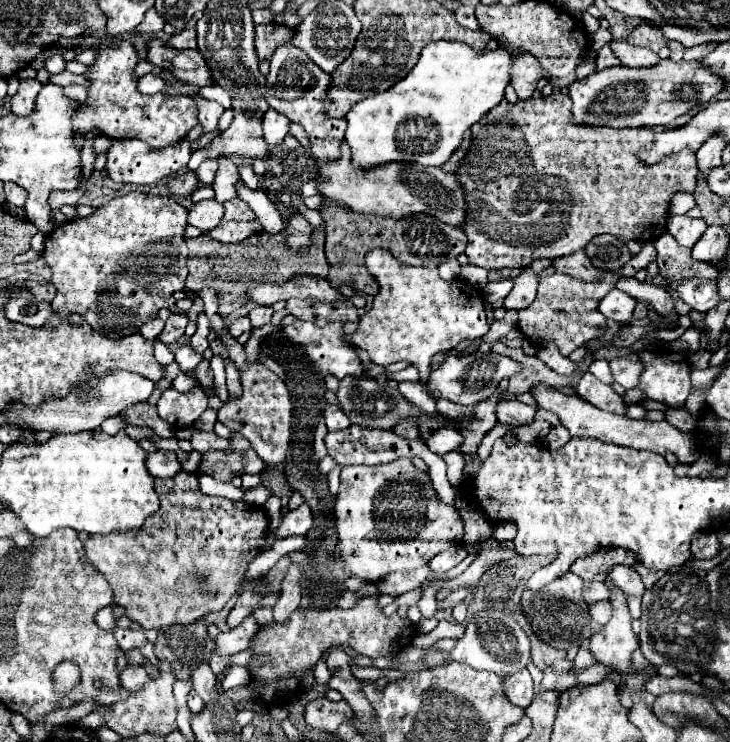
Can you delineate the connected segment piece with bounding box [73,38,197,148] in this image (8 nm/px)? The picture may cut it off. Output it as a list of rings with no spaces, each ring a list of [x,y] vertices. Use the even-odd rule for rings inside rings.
[[[117,38],[113,46],[101,46],[95,52],[97,60],[89,66],[87,74],[91,80],[91,86],[87,90],[89,104],[83,104],[83,110],[79,110],[73,118],[73,126],[77,126],[79,134],[101,128],[105,136],[111,136],[115,140],[137,138],[153,148],[161,148],[181,142],[197,124],[197,104],[189,96],[167,96],[163,92],[143,96],[137,92],[137,80],[133,76],[137,52],[127,38]]]

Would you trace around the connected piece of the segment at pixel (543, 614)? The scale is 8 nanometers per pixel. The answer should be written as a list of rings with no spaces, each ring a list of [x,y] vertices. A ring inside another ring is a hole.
[[[571,572],[563,574],[561,578],[553,580],[551,584],[543,586],[537,592],[525,590],[521,596],[521,608],[525,618],[531,624],[531,630],[547,644],[559,650],[569,650],[573,646],[581,646],[585,640],[591,638],[591,616],[589,616],[589,606],[581,594],[583,580]]]

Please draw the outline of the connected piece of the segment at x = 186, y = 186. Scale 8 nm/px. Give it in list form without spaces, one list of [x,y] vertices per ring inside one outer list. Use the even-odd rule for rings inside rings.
[[[193,172],[173,176],[173,178],[167,182],[169,192],[175,194],[175,196],[189,196],[197,186],[199,186],[199,178],[197,178]]]

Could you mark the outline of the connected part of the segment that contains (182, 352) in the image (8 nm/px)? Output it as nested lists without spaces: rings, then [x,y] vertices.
[[[179,346],[175,352],[175,360],[181,366],[181,370],[193,370],[203,360],[203,356],[195,354],[191,346]]]

